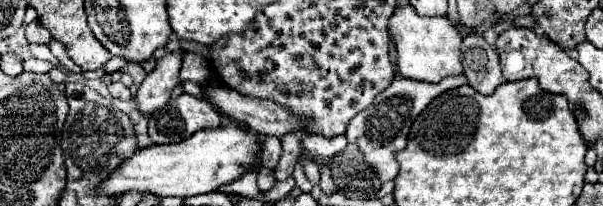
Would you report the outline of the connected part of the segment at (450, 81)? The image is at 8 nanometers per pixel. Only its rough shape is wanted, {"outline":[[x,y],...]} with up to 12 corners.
{"outline":[[396,76],[372,106],[350,120],[348,142],[382,182],[416,116],[436,96],[467,84]]}

